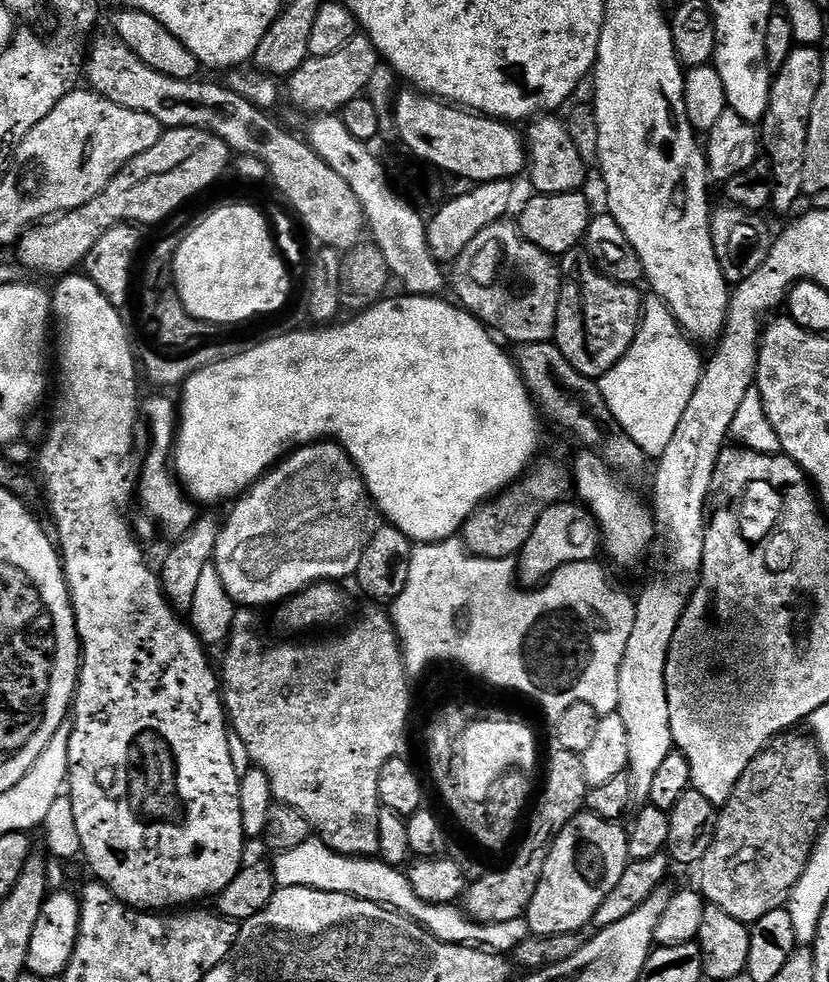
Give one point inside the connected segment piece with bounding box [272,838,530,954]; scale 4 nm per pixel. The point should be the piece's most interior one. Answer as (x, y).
(313, 865)

